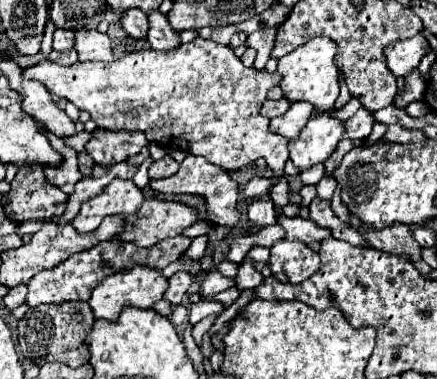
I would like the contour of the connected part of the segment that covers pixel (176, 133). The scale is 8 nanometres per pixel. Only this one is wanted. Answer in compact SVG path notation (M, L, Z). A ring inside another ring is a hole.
M195 38L193 42L181 44L181 48L173 48L169 52L153 48L139 50L129 52L113 62L75 62L71 66L59 66L55 62L43 60L35 66L25 68L23 76L39 80L41 84L45 84L49 92L57 94L59 98L71 100L79 110L87 110L91 114L91 120L99 128L131 132L141 130L145 132L149 142L193 152L197 156L207 158L211 164L223 170L237 170L255 162L257 158L265 158L269 168L279 178L279 182L272 189L272 201L279 208L283 208L289 202L289 182L283 180L283 164L289 158L289 140L279 134L273 134L269 130L269 118L263 118L259 114L261 104L267 100L267 92L273 86L277 86L277 82L281 82L281 74L257 70L255 66L243 66L229 46L221 46L205 38Z

